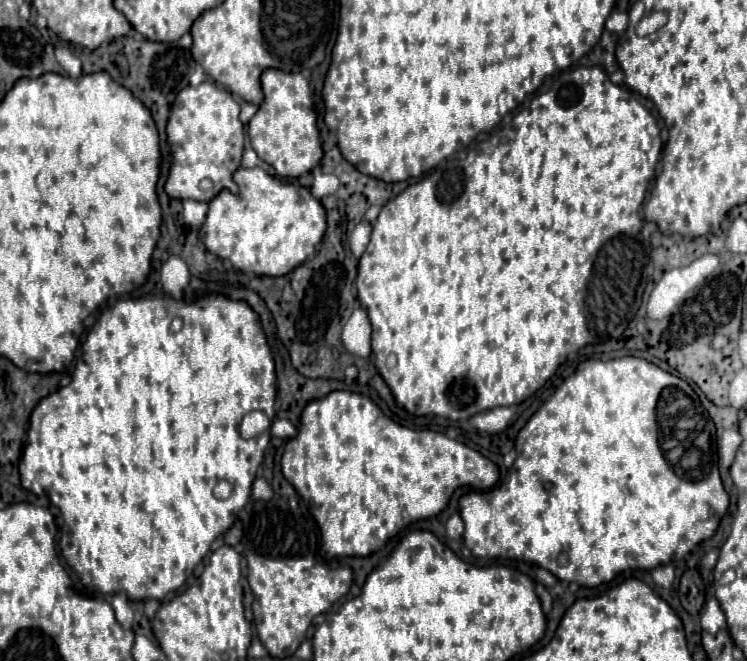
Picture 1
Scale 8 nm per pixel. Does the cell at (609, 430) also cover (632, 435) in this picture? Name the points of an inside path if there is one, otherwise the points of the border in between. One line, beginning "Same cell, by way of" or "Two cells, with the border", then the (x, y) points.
Same cell, by way of (621, 424)

